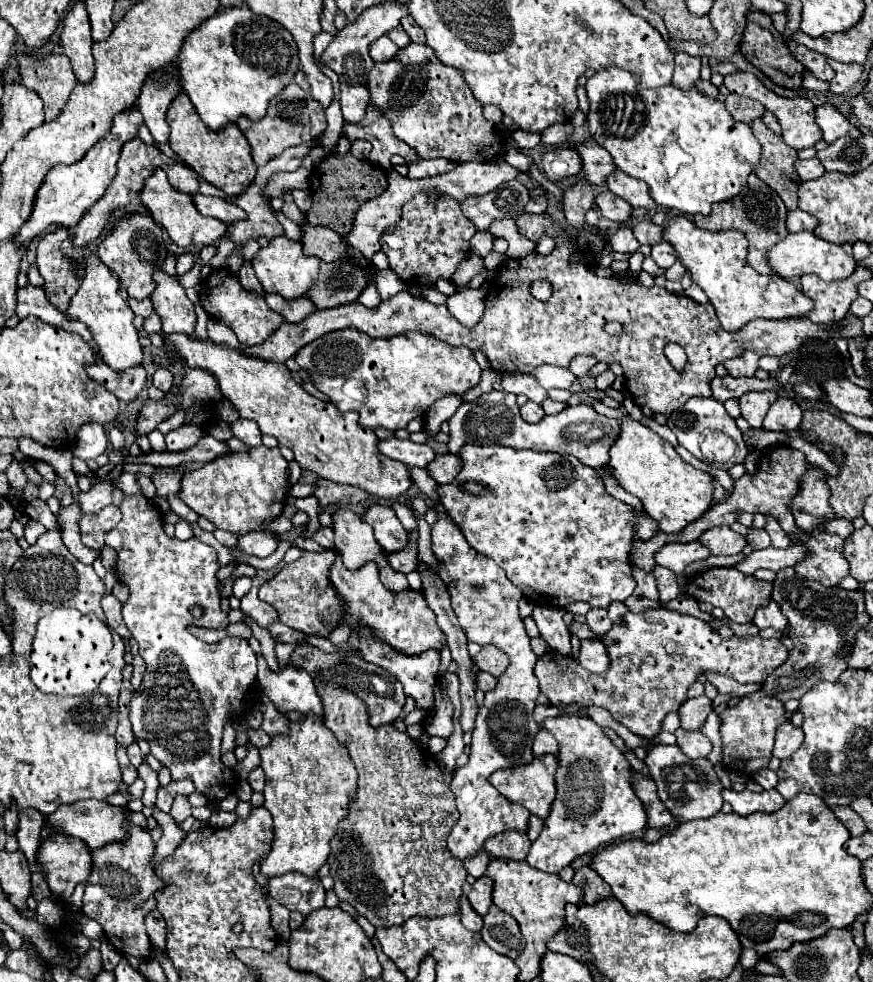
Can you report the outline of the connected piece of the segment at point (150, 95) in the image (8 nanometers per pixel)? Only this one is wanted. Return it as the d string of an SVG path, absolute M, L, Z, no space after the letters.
M146 80L142 86L142 94L138 98L138 108L144 116L144 122L150 130L156 146L168 144L170 128L166 124L166 108L170 106L170 102L174 100L178 90L180 88L174 82L170 84L170 80L166 86L158 86L158 84Z

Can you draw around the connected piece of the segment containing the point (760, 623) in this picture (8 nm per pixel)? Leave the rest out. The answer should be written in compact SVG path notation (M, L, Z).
M770 600L770 604L766 608L758 608L756 616L754 616L754 624L762 630L762 628L774 628L774 630L784 630L786 628L786 616L782 614L780 606Z

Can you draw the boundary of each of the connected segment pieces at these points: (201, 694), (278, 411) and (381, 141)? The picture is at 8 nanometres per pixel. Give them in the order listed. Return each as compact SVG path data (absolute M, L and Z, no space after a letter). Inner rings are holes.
M126 496L120 510L122 520L106 534L106 546L116 550L116 576L130 588L130 598L122 608L122 616L132 638L138 642L140 656L146 664L144 680L130 702L132 732L134 736L148 740L150 752L172 772L172 780L192 780L196 790L216 806L234 792L238 780L234 770L226 768L220 758L220 742L226 722L230 722L232 716L256 696L256 654L248 640L240 636L226 636L226 640L216 644L204 644L188 632L188 626L226 628L230 624L228 614L220 608L220 580L216 574L220 562L216 550L198 538L184 542L168 538L162 530L162 514L154 508L152 500L144 496ZM194 606L202 608L200 618L192 616L190 608Z
M164 334L164 342L174 360L180 360L190 368L212 372L222 394L238 408L240 418L254 420L262 434L274 436L280 444L288 446L302 468L338 484L358 486L368 494L386 500L400 498L414 484L408 466L384 458L378 452L378 436L374 430L358 424L356 412L342 414L334 404L308 394L300 384L296 384L284 364L250 358L240 350L200 342L186 334Z
M368 106L362 122L358 122L358 124L344 122L342 130L350 142L368 140L372 144L372 152L368 158L372 164L376 164L382 170L388 168L388 160L392 154L400 154L406 162L420 162L418 152L414 152L406 142L402 142L394 136L390 122L382 116L380 110L374 110Z

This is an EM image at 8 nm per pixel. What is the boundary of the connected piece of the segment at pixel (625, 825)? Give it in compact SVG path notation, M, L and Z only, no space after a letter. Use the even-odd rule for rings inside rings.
M568 714L568 716L546 718L542 726L560 744L560 754L558 754L560 768L556 772L558 792L556 792L556 800L552 804L550 816L544 820L544 830L540 832L538 840L532 842L526 862L542 872L558 874L562 868L570 866L576 858L642 830L646 826L646 810L630 786L630 772L632 772L630 764L626 762L624 754L610 742L610 738L602 732L602 728L594 720L580 718L576 714Z

